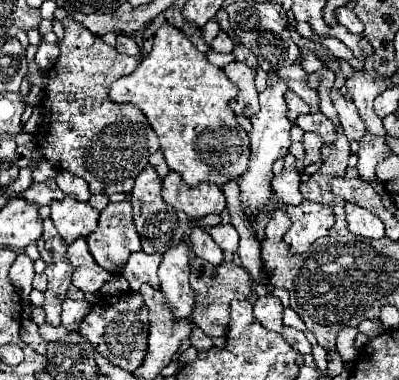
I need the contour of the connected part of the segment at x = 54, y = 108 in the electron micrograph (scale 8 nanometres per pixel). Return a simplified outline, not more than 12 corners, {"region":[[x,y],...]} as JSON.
{"region":[[64,18],[36,134],[92,194],[130,192],[158,150],[110,102],[140,58]]}

